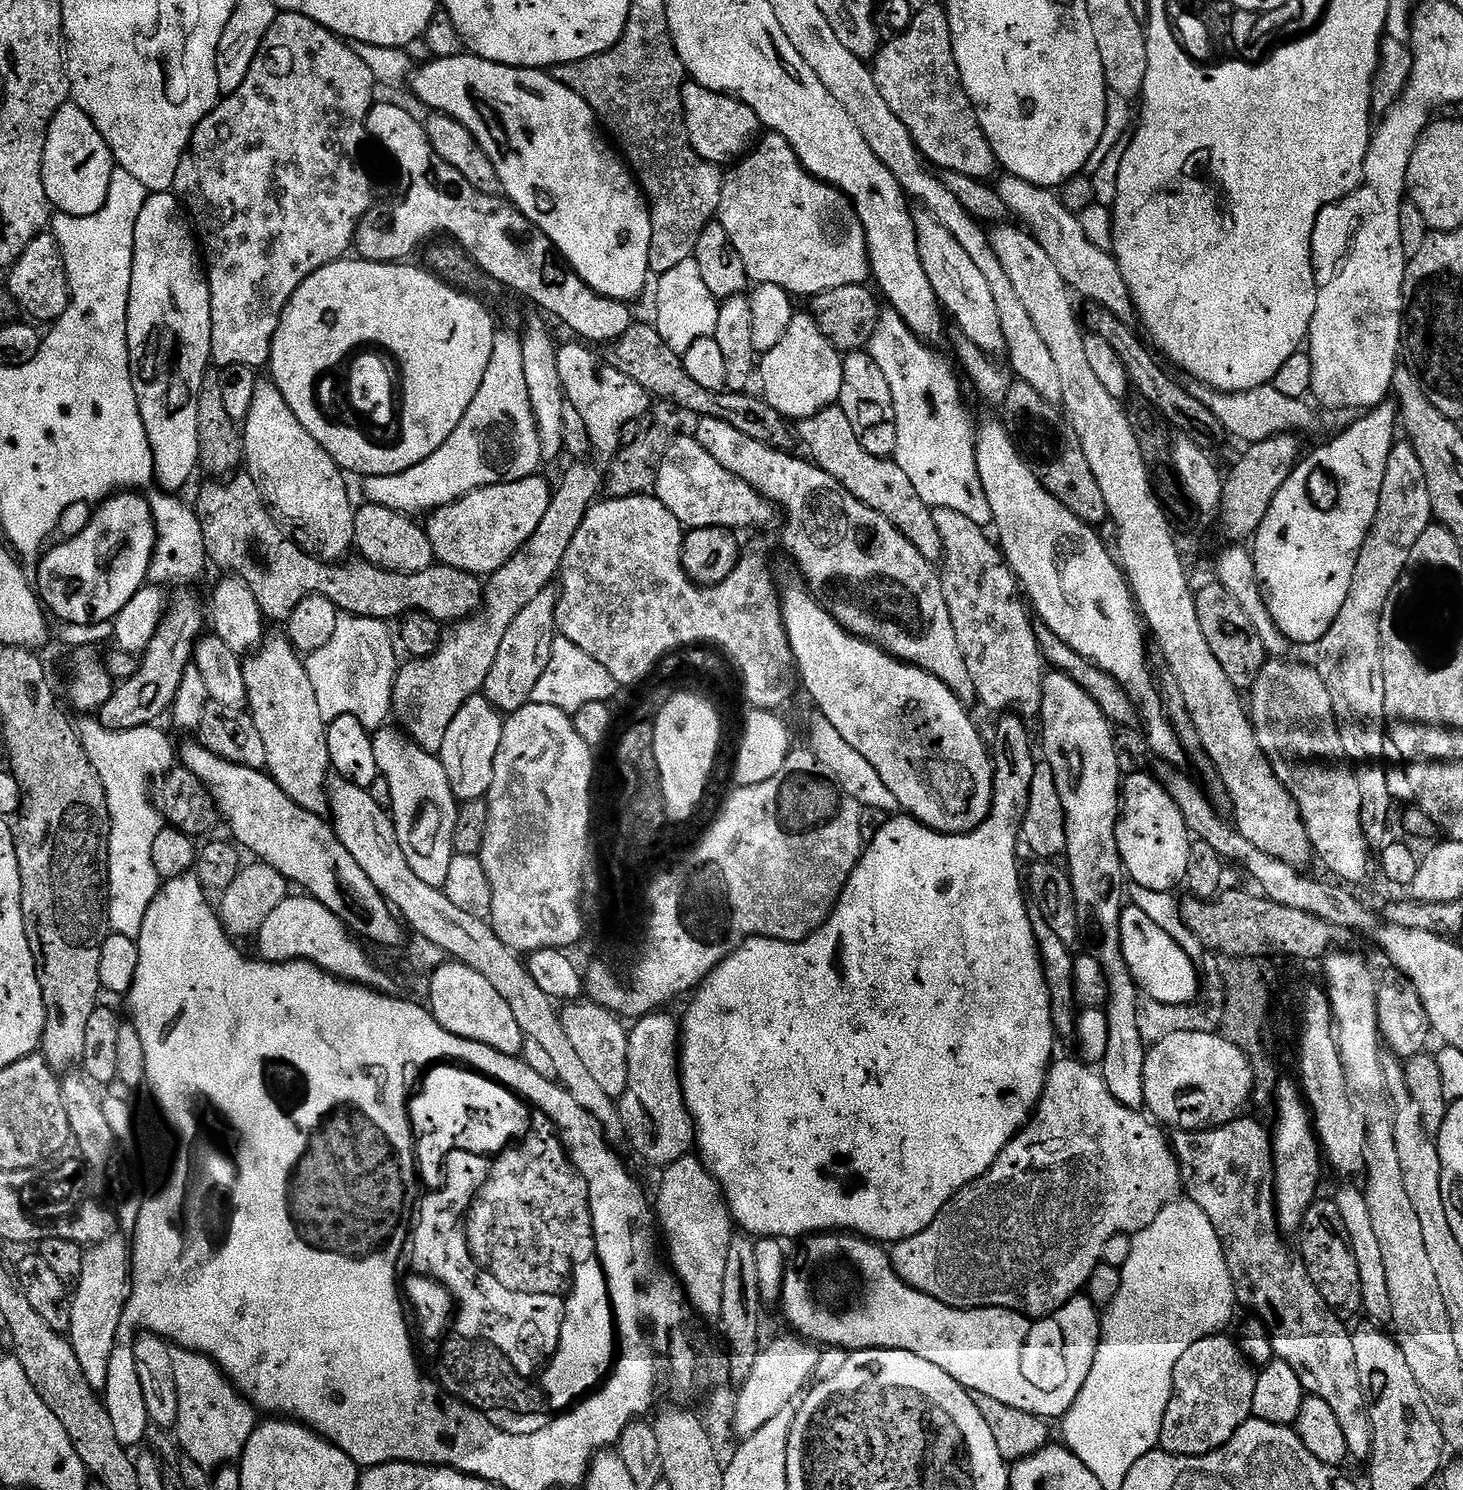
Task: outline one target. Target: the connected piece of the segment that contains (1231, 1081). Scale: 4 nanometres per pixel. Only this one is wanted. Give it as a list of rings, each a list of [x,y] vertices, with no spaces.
[[[1209,1030],[1169,1034],[1145,1051],[1144,1108],[1153,1121],[1169,1124],[1172,1130],[1203,1132],[1205,1128],[1229,1124],[1243,1113],[1240,1111],[1247,1104],[1249,1106],[1253,1099],[1249,1057],[1223,1034],[1215,1034]]]

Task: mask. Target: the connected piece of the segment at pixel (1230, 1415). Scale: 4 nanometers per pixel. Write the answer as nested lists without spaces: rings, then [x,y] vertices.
[[[1228,1334],[1194,1342],[1174,1366],[1172,1397],[1166,1406],[1159,1447],[1171,1456],[1205,1456],[1226,1446],[1236,1431],[1253,1419],[1257,1375],[1257,1369],[1240,1351],[1239,1343]]]

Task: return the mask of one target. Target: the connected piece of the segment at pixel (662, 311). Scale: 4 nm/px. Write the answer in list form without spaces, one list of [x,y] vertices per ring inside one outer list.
[[[695,258],[686,262],[678,262],[674,270],[659,273],[656,284],[656,320],[654,326],[658,334],[662,334],[662,342],[670,346],[670,350],[683,354],[707,336],[715,337],[718,326],[718,310],[721,301],[710,294],[706,281],[702,279],[702,270],[698,270]]]

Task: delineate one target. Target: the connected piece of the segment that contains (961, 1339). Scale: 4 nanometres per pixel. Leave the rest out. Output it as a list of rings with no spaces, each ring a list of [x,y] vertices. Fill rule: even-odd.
[[[825,1232],[823,1234],[813,1234],[807,1239],[803,1241],[799,1245],[800,1253],[795,1253],[794,1262],[789,1263],[788,1267],[784,1270],[784,1295],[782,1297],[782,1305],[784,1304],[784,1316],[788,1319],[788,1324],[793,1333],[797,1337],[803,1338],[813,1345],[823,1346],[828,1350],[841,1350],[840,1348],[845,1348],[845,1353],[851,1354],[853,1352],[861,1352],[862,1350],[866,1350],[867,1348],[893,1348],[894,1350],[906,1350],[910,1354],[918,1354],[918,1358],[926,1358],[926,1362],[934,1362],[934,1366],[938,1366],[941,1370],[946,1370],[946,1374],[950,1374],[950,1378],[954,1378],[954,1382],[958,1382],[962,1385],[963,1388],[967,1388],[969,1392],[973,1394],[986,1394],[986,1398],[995,1398],[997,1402],[1006,1402],[1006,1406],[1014,1406],[1014,1410],[1026,1410],[1026,1414],[1034,1414],[1035,1416],[1039,1416],[1049,1422],[1055,1421],[1054,1418],[1062,1418],[1069,1410],[1070,1406],[1074,1406],[1074,1402],[1078,1398],[1078,1394],[1082,1390],[1082,1386],[1086,1386],[1086,1378],[1090,1378],[1090,1370],[1094,1366],[1094,1354],[1098,1350],[1098,1342],[1100,1341],[1100,1334],[1102,1331],[1102,1320],[1098,1315],[1097,1308],[1094,1307],[1093,1304],[1088,1300],[1087,1295],[1080,1294],[1075,1298],[1068,1301],[1068,1303],[1058,1309],[1052,1316],[1045,1316],[1043,1320],[1037,1320],[1035,1322],[1028,1319],[1026,1316],[1020,1315],[1018,1312],[1011,1312],[1010,1310],[1002,1310],[1001,1308],[948,1308],[942,1302],[938,1302],[934,1298],[930,1298],[926,1295],[925,1292],[919,1292],[918,1290],[914,1290],[909,1286],[909,1284],[904,1283],[904,1279],[899,1276],[895,1270],[892,1269],[892,1257],[889,1255],[887,1251],[884,1252],[879,1243],[873,1242],[871,1240],[865,1240],[862,1236],[857,1236],[855,1234],[841,1234],[839,1232]]]

